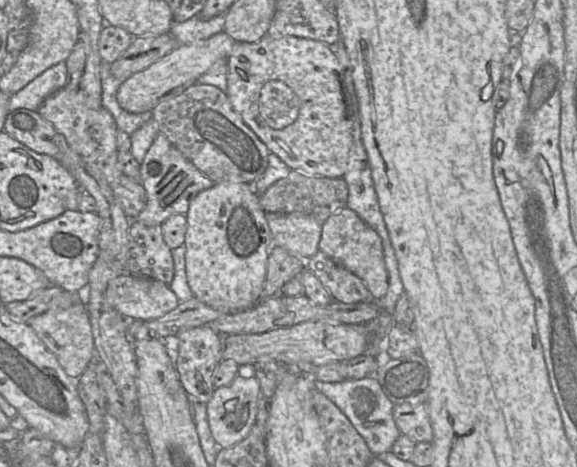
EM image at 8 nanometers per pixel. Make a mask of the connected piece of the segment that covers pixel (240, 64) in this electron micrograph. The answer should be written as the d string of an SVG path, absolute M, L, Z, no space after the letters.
M268 35L258 42L236 43L235 47L227 59L227 91L226 94L231 102L233 110L241 117L243 122L258 136L267 146L270 153L275 154L291 170L299 171L308 175L320 175L328 178L342 178L347 170L349 152L351 149L353 135L353 118L351 117L351 107L349 106L342 82L342 68L339 59L331 48L325 43L308 38L286 36L273 38Z

